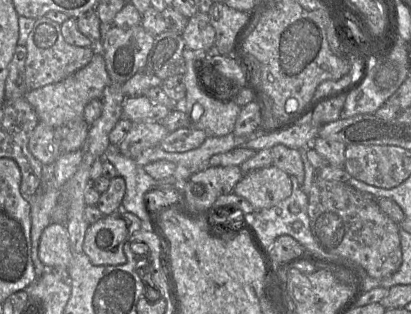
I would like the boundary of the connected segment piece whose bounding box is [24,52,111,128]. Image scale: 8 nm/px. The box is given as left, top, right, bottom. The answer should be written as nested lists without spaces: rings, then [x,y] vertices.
[[[95,52],[91,61],[82,69],[60,82],[48,84],[34,90],[27,90],[24,97],[34,108],[39,121],[57,128],[84,117],[85,106],[93,99],[101,99],[105,87],[110,82],[111,79],[106,70],[103,55],[100,52]]]

